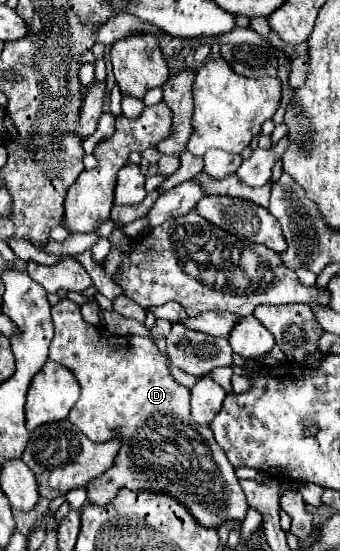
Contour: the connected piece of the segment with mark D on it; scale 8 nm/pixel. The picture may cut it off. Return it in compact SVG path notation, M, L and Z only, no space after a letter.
M59 300L53 306L53 324L55 338L51 342L49 360L67 366L81 384L81 398L71 408L69 420L77 424L77 428L93 442L105 442L113 438L113 434L121 434L123 438L123 446L115 456L115 464L103 476L87 484L89 502L103 506L113 500L119 488L159 490L181 500L189 508L193 518L207 528L219 528L229 518L243 520L249 506L235 476L235 468L229 464L225 452L215 442L211 428L201 426L191 418L189 388L171 378L165 358L159 354L155 340L133 334L117 336L101 324L93 326L83 320L81 308L73 300Z

